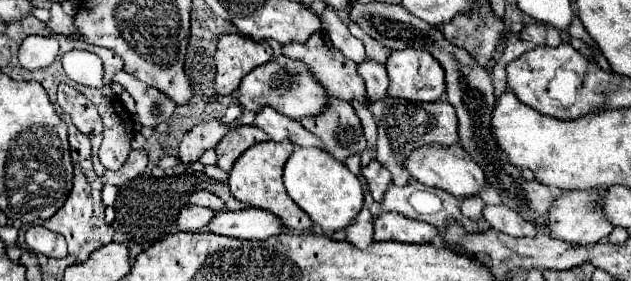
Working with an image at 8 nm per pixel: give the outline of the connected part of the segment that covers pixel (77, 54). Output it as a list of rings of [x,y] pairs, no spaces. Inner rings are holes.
[[[70,51],[62,57],[62,67],[66,69],[66,75],[88,87],[98,87],[102,85],[104,69],[102,61],[94,53],[88,51]]]

